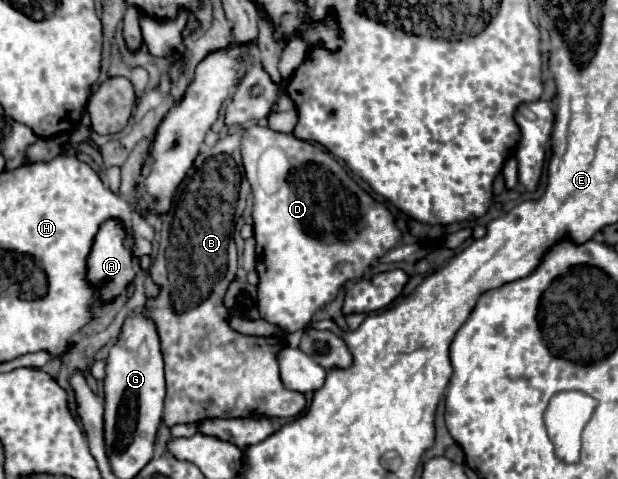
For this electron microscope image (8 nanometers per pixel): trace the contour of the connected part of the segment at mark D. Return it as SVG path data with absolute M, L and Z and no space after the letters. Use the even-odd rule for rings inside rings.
M253 126L243 134L241 154L245 174L253 190L259 312L263 320L277 324L283 332L291 334L305 328L319 308L333 302L347 280L361 278L371 262L395 248L401 240L401 232L395 226L395 218L389 208L355 184L327 150L323 152L311 142L297 140L293 134ZM271 146L281 148L295 170L295 174L289 174L293 176L293 180L289 180L293 184L287 184L285 192L277 190L269 194L259 190L257 162Z

